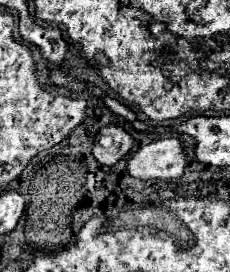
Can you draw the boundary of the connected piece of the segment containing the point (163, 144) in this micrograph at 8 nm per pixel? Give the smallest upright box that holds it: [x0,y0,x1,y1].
[126,138,184,180]

